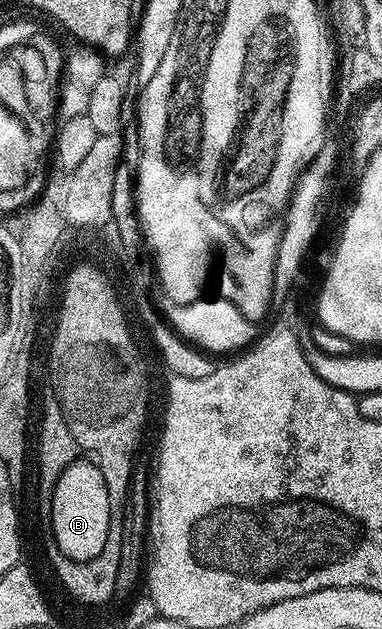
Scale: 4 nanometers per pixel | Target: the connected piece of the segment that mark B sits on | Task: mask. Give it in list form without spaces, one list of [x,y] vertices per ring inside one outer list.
[[[87,459],[73,461],[59,475],[53,488],[53,502],[49,522],[53,528],[53,537],[59,550],[67,559],[73,561],[90,561],[103,551],[109,534],[109,520],[115,511],[107,495],[107,483],[103,483],[103,475],[95,463]]]

